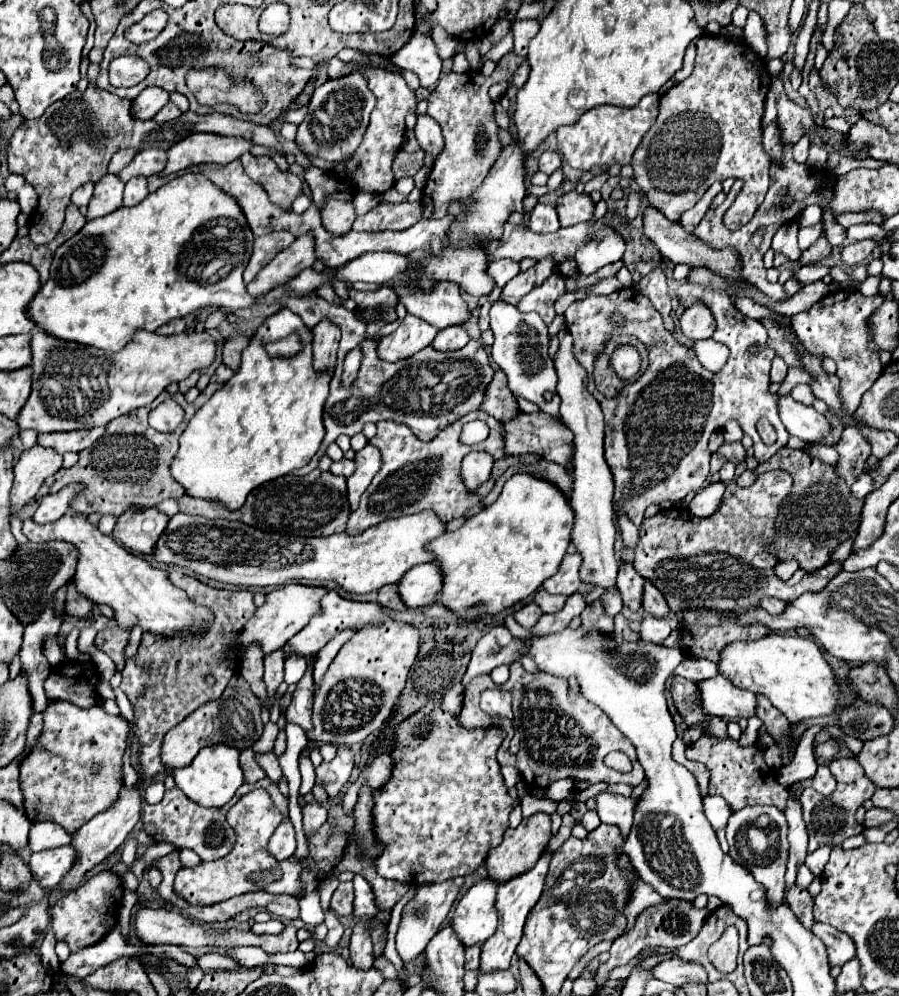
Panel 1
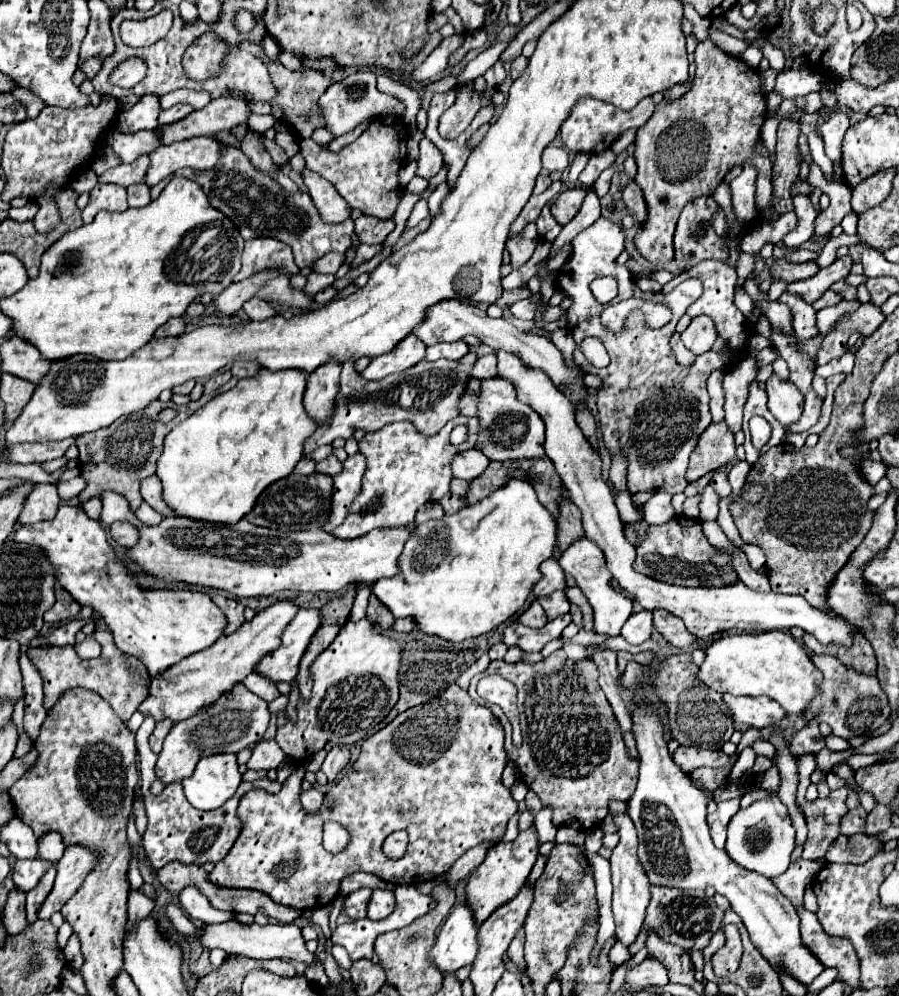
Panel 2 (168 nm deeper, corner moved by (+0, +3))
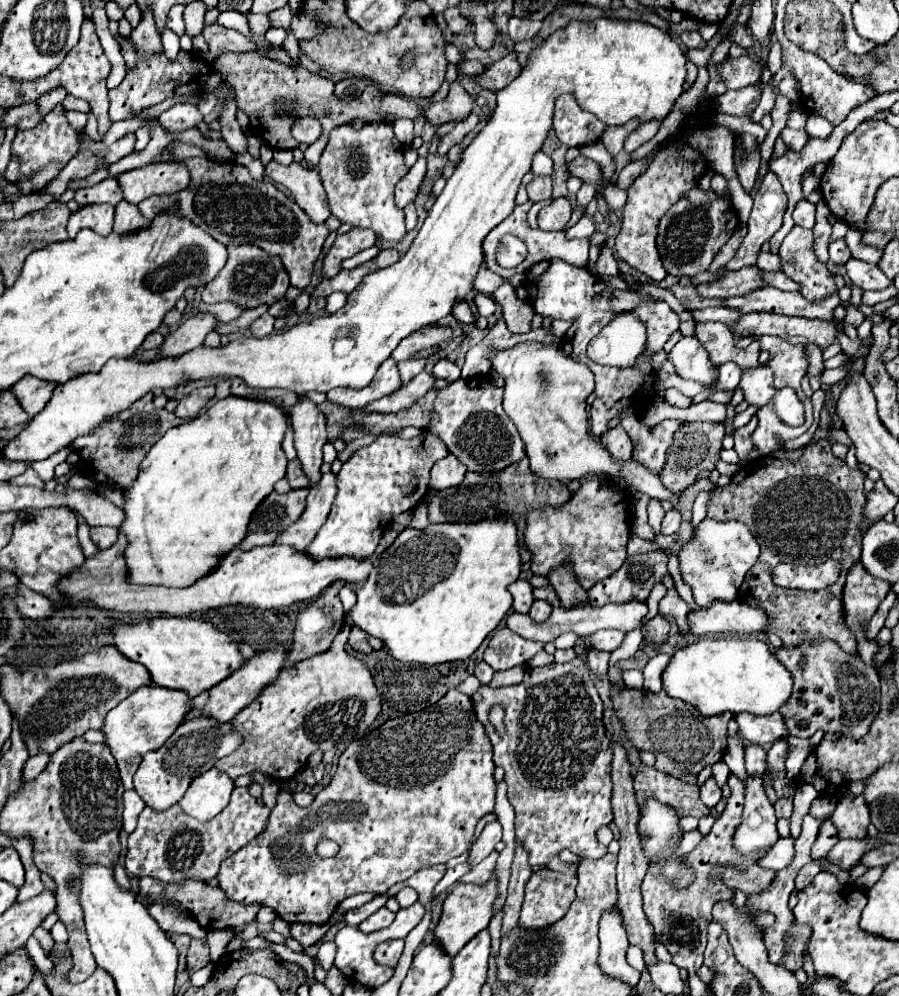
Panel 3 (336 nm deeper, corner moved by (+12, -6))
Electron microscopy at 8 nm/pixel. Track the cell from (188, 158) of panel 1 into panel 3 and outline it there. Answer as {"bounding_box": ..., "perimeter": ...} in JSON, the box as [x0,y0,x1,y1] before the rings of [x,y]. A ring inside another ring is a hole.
{"bounding_box":[118,162,190,204],"perimeter":[[[152,162],[118,176],[124,200],[138,204],[152,194],[174,194],[188,186],[190,172],[184,162]]]}

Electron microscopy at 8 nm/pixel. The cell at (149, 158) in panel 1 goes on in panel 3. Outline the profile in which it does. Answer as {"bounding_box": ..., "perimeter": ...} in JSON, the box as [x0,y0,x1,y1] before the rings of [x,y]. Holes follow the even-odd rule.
{"bounding_box":[74,178,122,206],"perimeter":[[[106,178],[102,182],[98,182],[96,186],[76,190],[74,198],[80,206],[84,206],[84,204],[102,204],[102,202],[118,204],[122,200],[122,190],[120,190],[120,184],[118,184],[116,178]]]}

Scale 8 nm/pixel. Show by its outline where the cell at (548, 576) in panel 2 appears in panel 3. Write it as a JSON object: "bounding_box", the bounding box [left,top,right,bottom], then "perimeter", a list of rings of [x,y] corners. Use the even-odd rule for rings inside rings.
{"bounding_box":[508,580,534,614],"perimeter":[[[516,580],[514,584],[508,586],[508,590],[514,596],[514,610],[520,614],[528,614],[528,610],[532,608],[532,602],[534,602],[532,584],[528,580]]]}

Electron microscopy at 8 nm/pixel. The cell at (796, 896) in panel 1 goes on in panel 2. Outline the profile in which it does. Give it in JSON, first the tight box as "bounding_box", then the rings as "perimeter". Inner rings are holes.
{"bounding_box":[772,859,820,909],"perimeter":[[[798,859],[794,863],[790,863],[788,871],[784,871],[782,875],[774,877],[772,883],[778,887],[778,891],[782,895],[786,895],[792,905],[798,909],[802,905],[802,895],[804,895],[804,889],[806,885],[818,875],[820,867],[814,863],[814,861],[804,861],[804,859]]]}

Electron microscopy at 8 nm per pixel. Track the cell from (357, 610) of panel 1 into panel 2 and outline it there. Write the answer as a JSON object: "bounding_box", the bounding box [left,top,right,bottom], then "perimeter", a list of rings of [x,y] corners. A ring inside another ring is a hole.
{"bounding_box":[254,609,320,683],"perimeter":[[[300,609],[292,623],[284,629],[282,643],[276,651],[270,651],[256,663],[254,671],[268,677],[272,683],[292,683],[298,673],[298,663],[320,627],[320,611],[318,609]]]}

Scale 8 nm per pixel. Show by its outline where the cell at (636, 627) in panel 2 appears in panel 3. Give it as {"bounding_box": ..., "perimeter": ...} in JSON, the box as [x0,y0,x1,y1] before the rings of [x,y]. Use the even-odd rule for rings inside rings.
{"bounding_box":[584,630,626,652],"perimeter":[[[600,630],[600,632],[594,632],[594,634],[586,636],[584,644],[606,650],[606,652],[612,652],[624,642],[624,638],[626,638],[626,634],[620,632],[620,630]]]}

